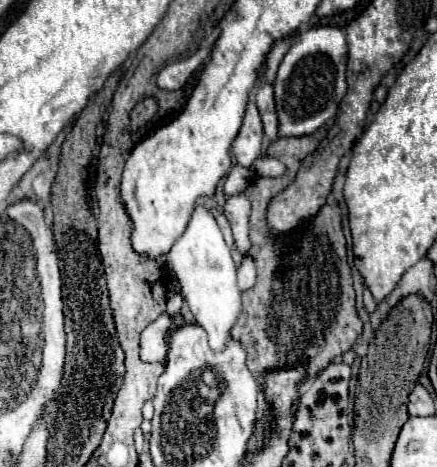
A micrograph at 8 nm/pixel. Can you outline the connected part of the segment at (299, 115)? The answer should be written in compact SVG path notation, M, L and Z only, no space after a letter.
M318 26L298 36L286 52L274 80L280 136L312 134L324 122L334 118L338 104L346 94L346 58L348 44L338 28Z

